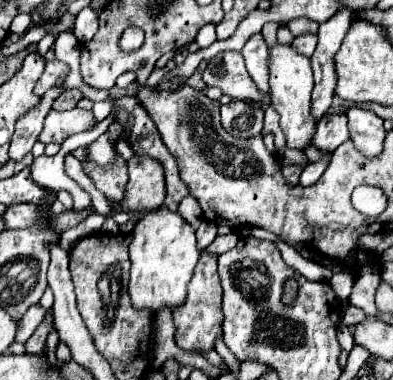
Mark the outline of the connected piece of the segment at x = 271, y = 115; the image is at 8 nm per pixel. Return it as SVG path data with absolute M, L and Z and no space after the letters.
M269 106L265 110L262 136L266 135L267 133L273 133L276 135L276 137L278 135L278 147L282 148L283 151L286 148L286 140L281 128L279 127L279 120L279 114L276 112L276 110L274 110L272 106Z

